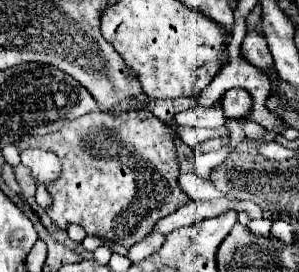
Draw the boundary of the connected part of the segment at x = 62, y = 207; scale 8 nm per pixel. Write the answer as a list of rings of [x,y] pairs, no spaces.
[[[95,110],[75,118],[57,132],[25,138],[19,150],[23,148],[51,150],[61,160],[61,176],[47,186],[53,202],[46,213],[63,230],[70,224],[79,224],[93,236],[131,248],[161,218],[191,200],[177,184],[173,130],[147,110],[119,116]]]

